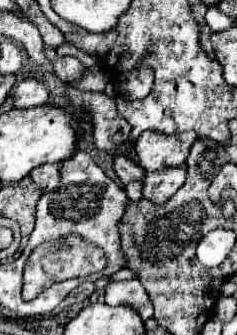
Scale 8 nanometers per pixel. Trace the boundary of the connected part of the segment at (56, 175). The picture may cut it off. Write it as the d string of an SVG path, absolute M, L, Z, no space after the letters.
M40 165L30 173L30 177L44 193L48 193L60 183L60 165Z

